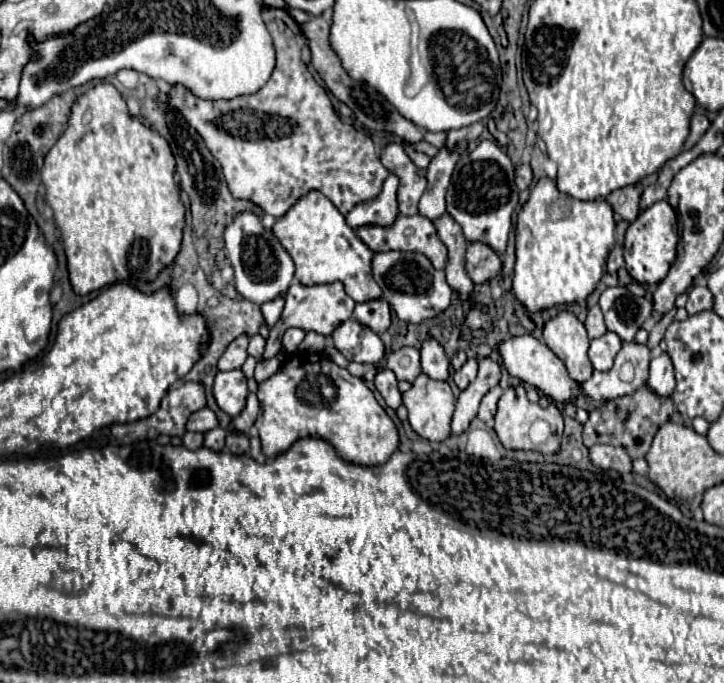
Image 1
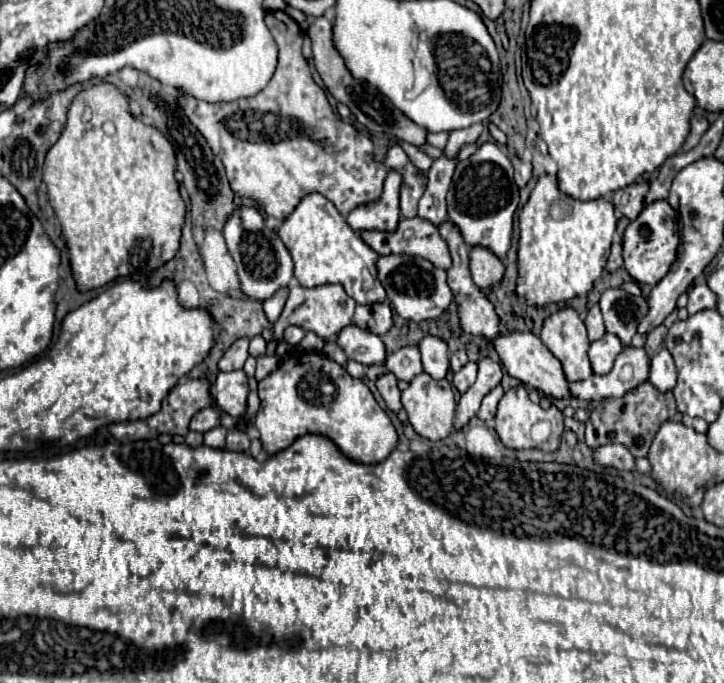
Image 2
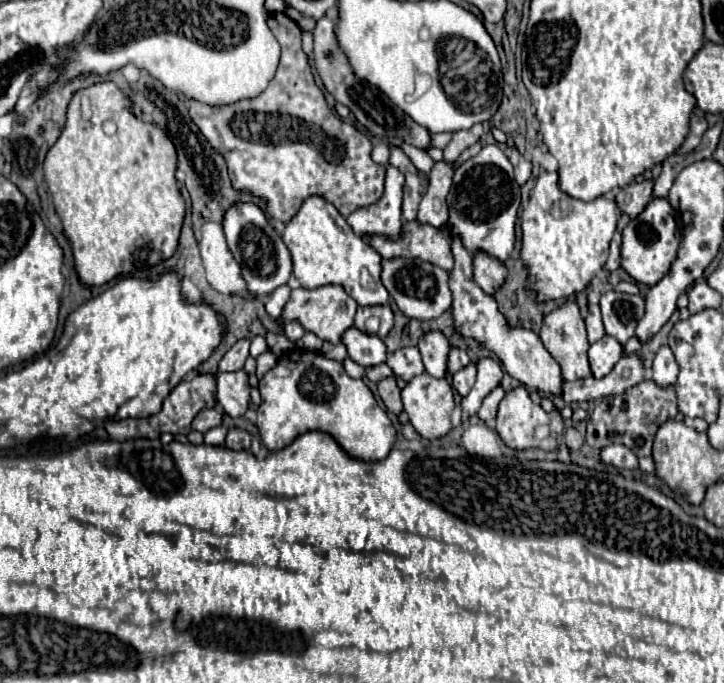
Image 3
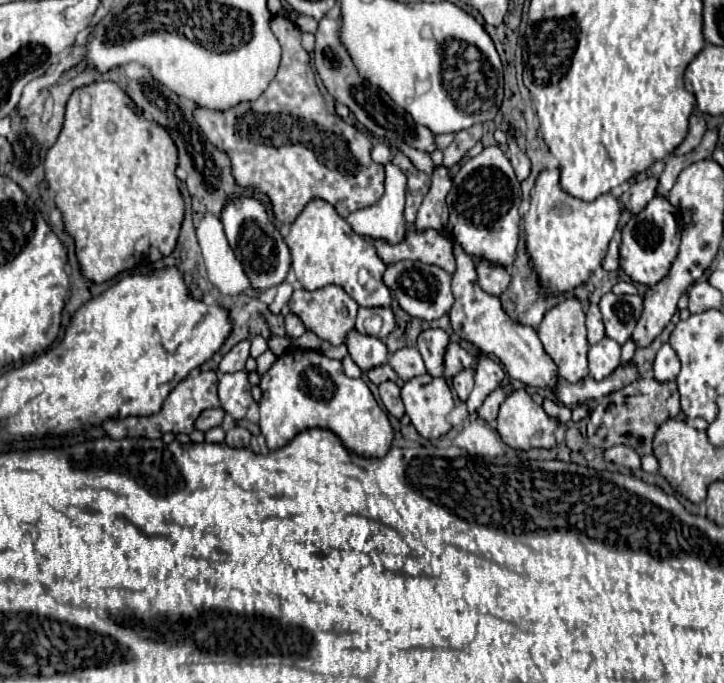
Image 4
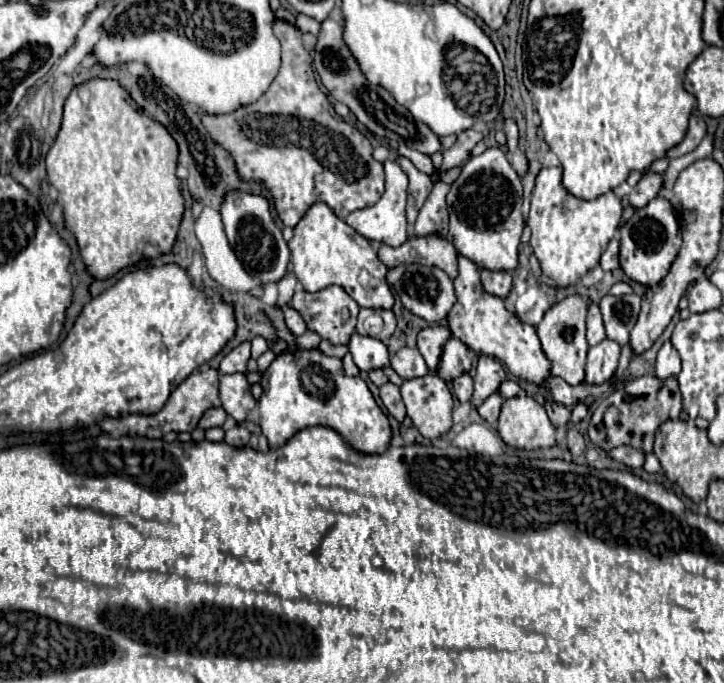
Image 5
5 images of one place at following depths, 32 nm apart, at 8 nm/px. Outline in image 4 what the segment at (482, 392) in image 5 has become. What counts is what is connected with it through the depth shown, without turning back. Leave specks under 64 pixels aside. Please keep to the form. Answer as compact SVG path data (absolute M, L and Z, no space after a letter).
M480 356L478 358L478 364L476 364L476 384L474 384L474 390L470 392L468 400L464 402L470 414L474 414L482 406L484 398L492 390L496 390L500 386L502 378L504 378L504 370L502 370L502 366L496 360L488 358L488 356Z

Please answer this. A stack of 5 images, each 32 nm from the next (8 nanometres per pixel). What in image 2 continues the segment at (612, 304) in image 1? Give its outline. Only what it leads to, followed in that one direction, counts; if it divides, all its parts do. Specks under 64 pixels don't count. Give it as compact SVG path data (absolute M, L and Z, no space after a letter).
M608 288L600 296L600 308L604 314L606 332L616 334L622 344L630 344L638 330L638 324L648 314L648 302L642 296L632 296L622 288Z

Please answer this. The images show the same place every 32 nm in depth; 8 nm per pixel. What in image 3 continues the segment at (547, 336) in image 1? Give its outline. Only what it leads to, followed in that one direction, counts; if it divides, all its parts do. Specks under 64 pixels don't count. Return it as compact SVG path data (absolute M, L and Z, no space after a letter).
M566 302L564 306L556 308L554 312L550 312L544 322L542 322L542 330L540 330L540 340L544 342L544 346L548 348L548 352L558 360L560 368L562 368L562 376L568 382L580 380L580 378L588 378L590 372L590 364L588 364L588 340L586 340L586 328L584 328L584 320L580 316L580 310L574 302Z

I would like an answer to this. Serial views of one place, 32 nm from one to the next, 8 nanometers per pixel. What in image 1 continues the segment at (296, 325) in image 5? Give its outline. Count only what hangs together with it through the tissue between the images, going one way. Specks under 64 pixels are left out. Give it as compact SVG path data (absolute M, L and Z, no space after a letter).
M288 328L288 330L284 332L284 338L282 338L282 348L284 348L284 352L288 352L286 356L298 352L298 346L300 346L302 340L304 340L304 330Z

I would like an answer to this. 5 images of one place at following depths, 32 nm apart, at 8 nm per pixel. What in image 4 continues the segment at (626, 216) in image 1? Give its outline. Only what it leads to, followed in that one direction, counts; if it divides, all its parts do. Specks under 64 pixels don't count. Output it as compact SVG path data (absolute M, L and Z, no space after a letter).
M648 176L648 178L640 178L630 186L630 190L624 194L624 202L622 202L622 196L618 200L620 200L620 206L624 206L630 214L638 214L640 210L646 208L646 204L654 196L656 196L656 178Z

